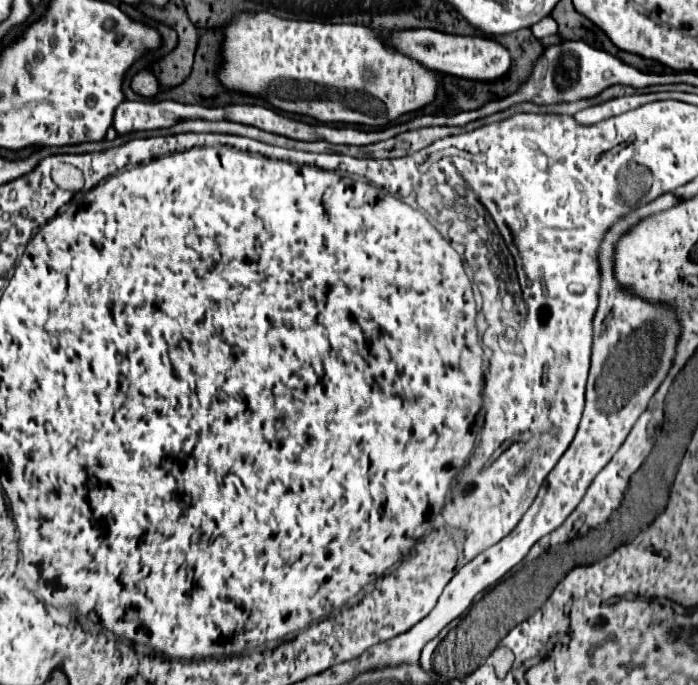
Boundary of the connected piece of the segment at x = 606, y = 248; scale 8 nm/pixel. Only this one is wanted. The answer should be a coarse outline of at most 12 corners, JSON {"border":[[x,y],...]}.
{"border":[[599,244],[583,418],[537,514],[575,510],[675,356],[679,322],[623,292]]}

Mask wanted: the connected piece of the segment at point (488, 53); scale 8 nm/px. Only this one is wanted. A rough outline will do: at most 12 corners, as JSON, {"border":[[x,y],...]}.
{"border":[[437,30],[389,36],[399,52],[431,70],[481,82],[513,64],[485,36]]}

